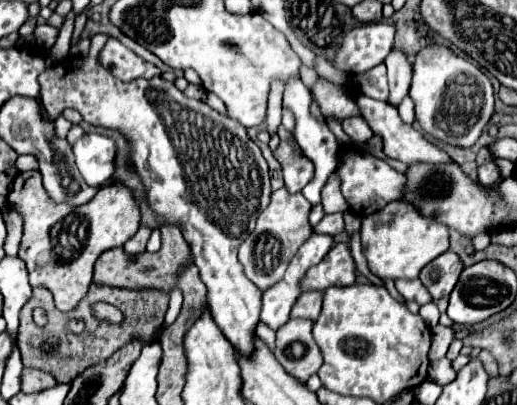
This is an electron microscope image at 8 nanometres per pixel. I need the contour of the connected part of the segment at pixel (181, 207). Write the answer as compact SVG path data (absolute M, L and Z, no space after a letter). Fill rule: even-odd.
M99 33L99 35L93 35L93 37L91 37L89 53L87 53L85 57L73 55L73 57L67 57L67 59L55 63L51 69L43 71L43 73L39 75L39 83L41 83L41 103L43 103L43 107L45 107L45 111L49 113L51 119L57 119L65 109L71 107L71 109L77 109L77 111L83 115L83 119L85 119L87 123L119 129L119 131L127 137L127 141L129 141L129 145L131 145L131 169L135 169L135 171L141 175L141 179L143 179L143 183L145 183L145 187L147 187L149 205L157 211L157 215L159 215L159 219L161 219L163 223L183 227L183 237L185 237L185 241L191 245L191 253L193 253L195 265L197 265L199 271L201 271L201 281L205 283L205 287L207 287L207 291L209 291L209 305L211 305L211 313L213 313L215 323L219 323L219 329L223 331L223 335L229 339L229 343L231 343L243 357L251 357L253 351L255 351L255 327L257 327L257 323L259 323L261 291L245 277L243 265L241 265L239 259L237 259L237 249L239 249L243 237L247 237L247 235L251 233L251 229L255 229L255 221L257 221L259 213L269 205L269 195L271 195L271 187L269 187L269 169L267 169L267 163L265 163L265 159L263 159L263 155L261 155L261 149L249 139L249 135L245 133L245 127L243 127L239 121L229 119L227 115L217 113L215 109L211 109L211 107L209 107L207 103L203 103L203 101L185 97L185 95L175 87L175 83L165 81L163 77L137 79L135 83L123 83L123 81L115 79L115 77L99 63L99 53L101 53L101 49L105 47L107 39L109 39L109 37L107 37L107 35L101 35L101 33Z

